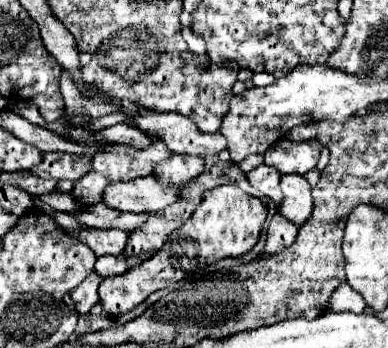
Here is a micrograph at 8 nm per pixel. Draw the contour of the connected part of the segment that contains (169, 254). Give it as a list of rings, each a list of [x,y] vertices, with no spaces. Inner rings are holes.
[[[217,186],[203,192],[201,204],[193,212],[193,216],[181,228],[171,232],[157,254],[153,254],[139,266],[129,268],[125,274],[103,280],[103,284],[99,286],[99,300],[105,312],[125,314],[141,304],[149,294],[173,282],[179,282],[217,260],[247,254],[257,244],[265,218],[267,206],[259,198],[241,192],[237,186]]]

